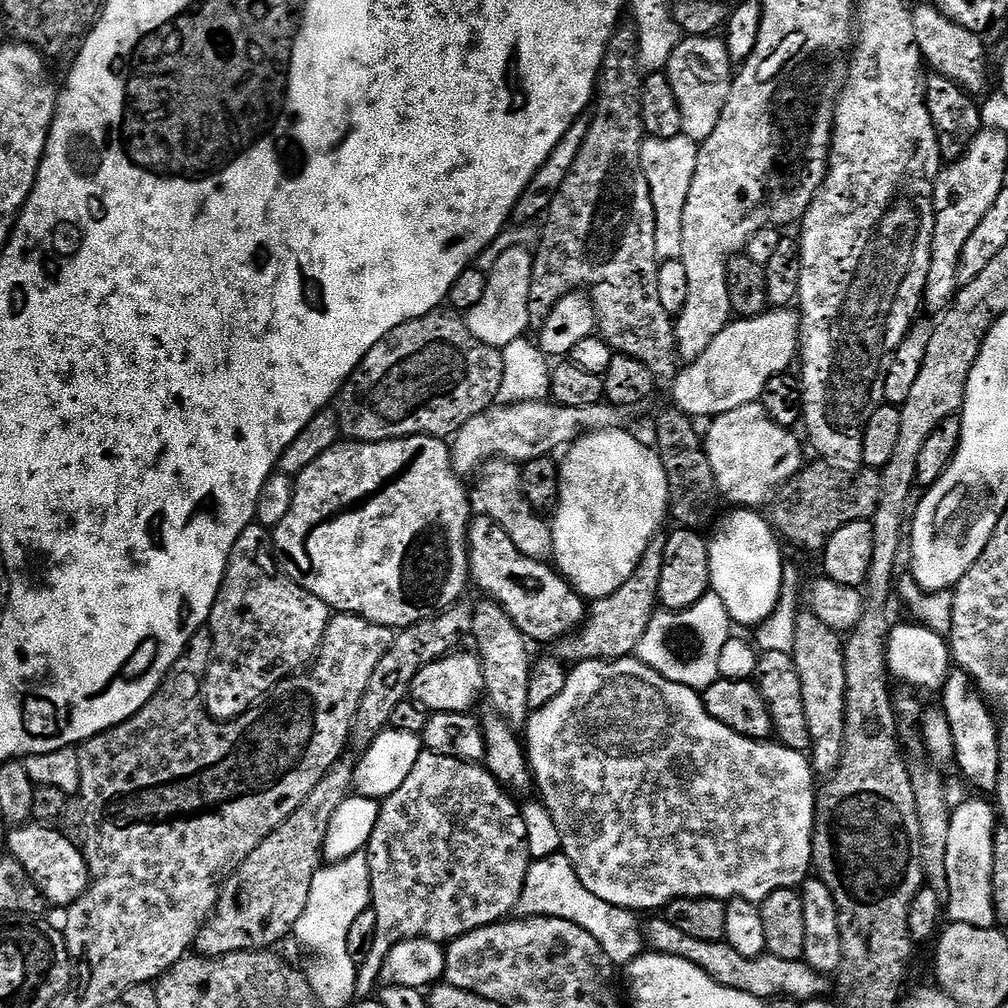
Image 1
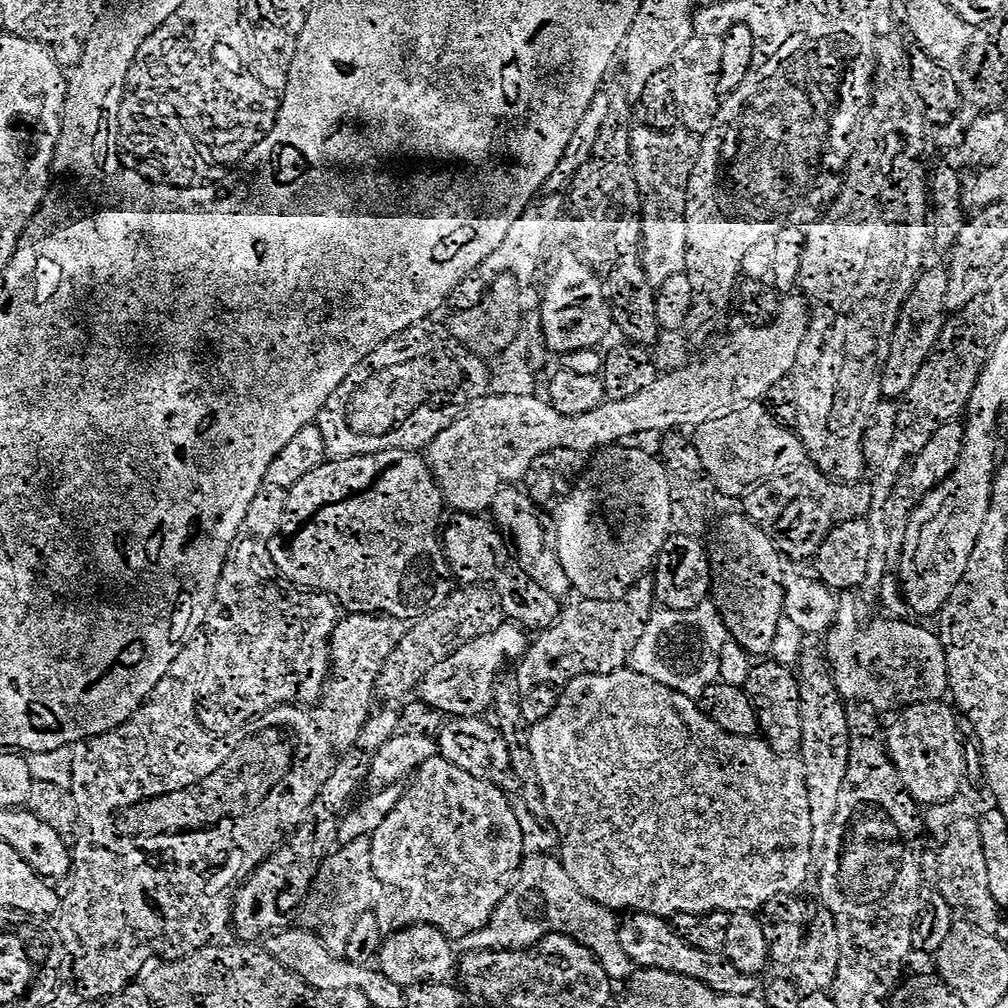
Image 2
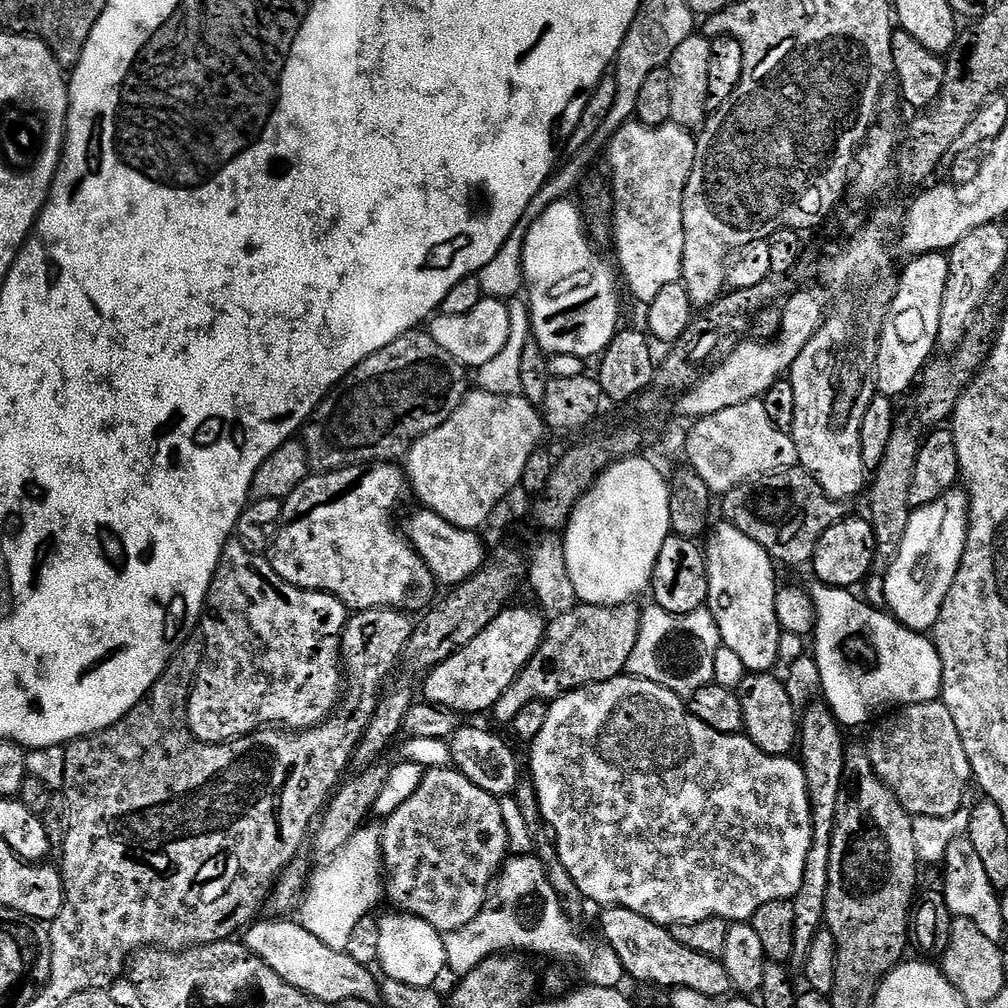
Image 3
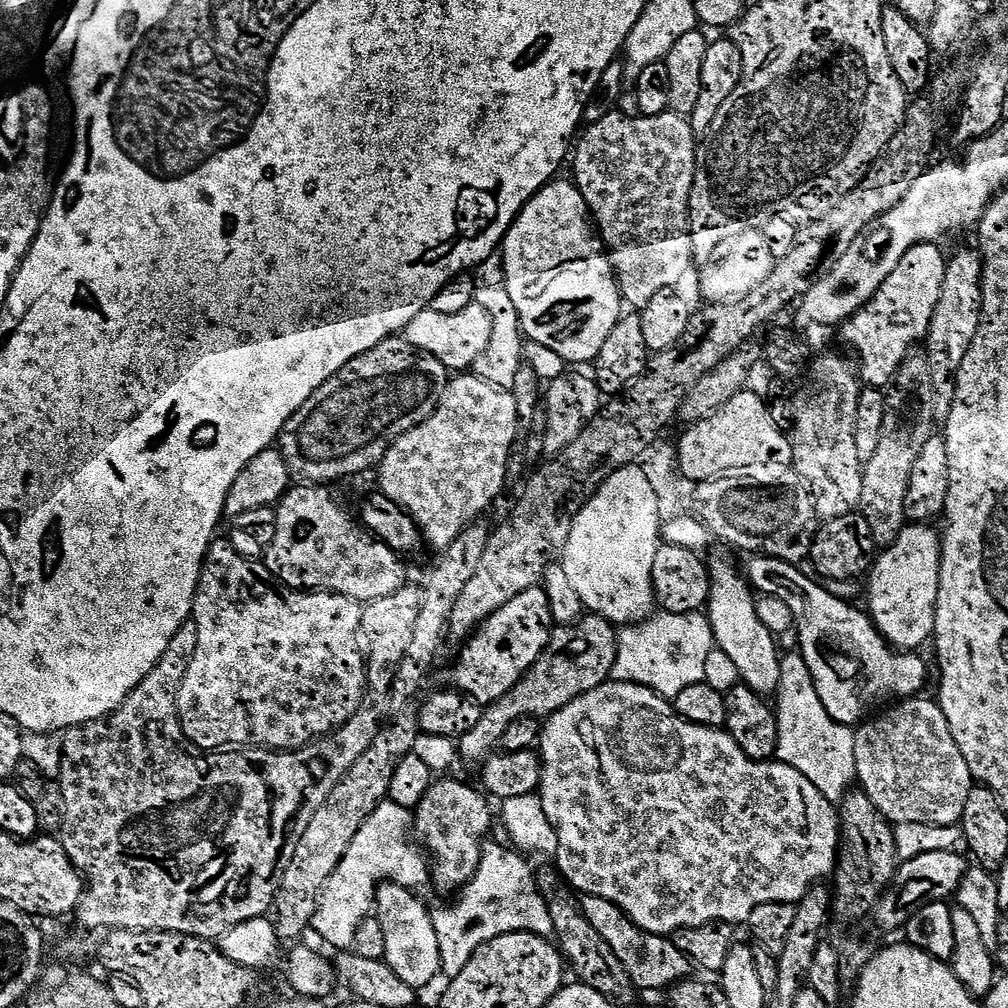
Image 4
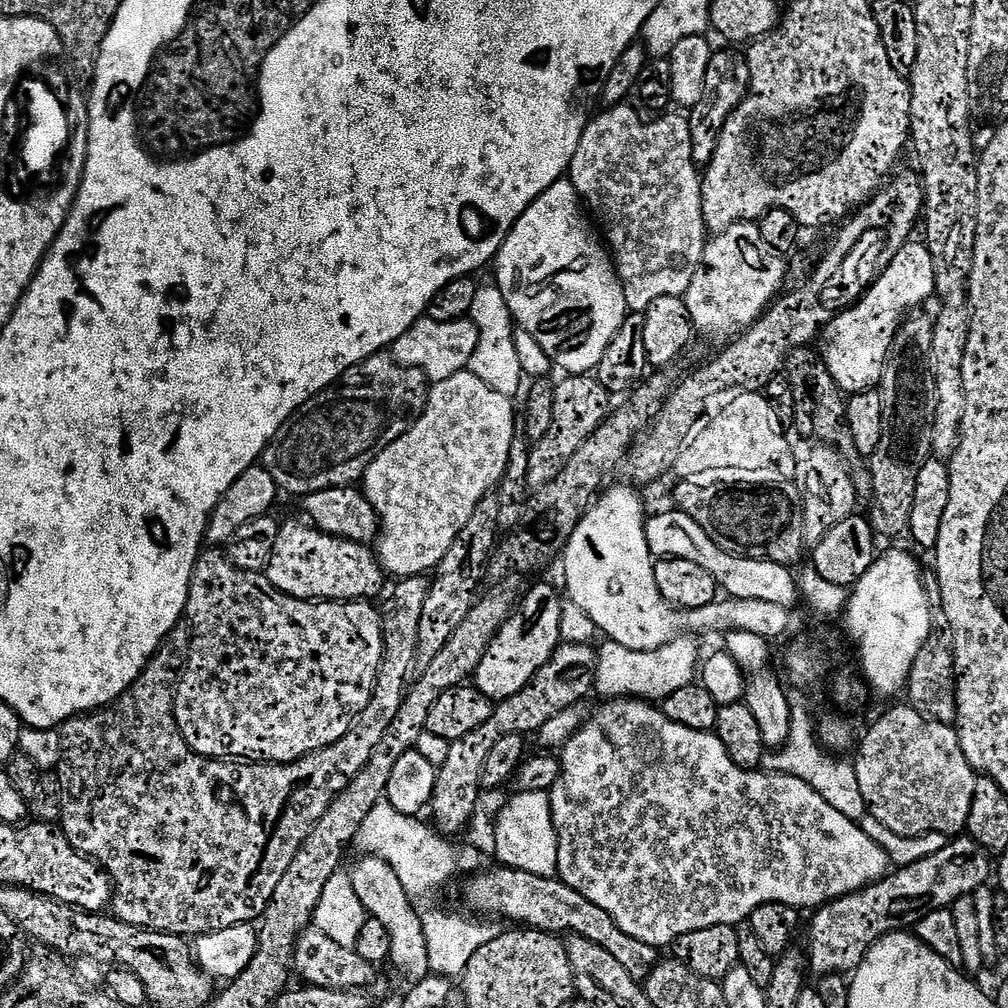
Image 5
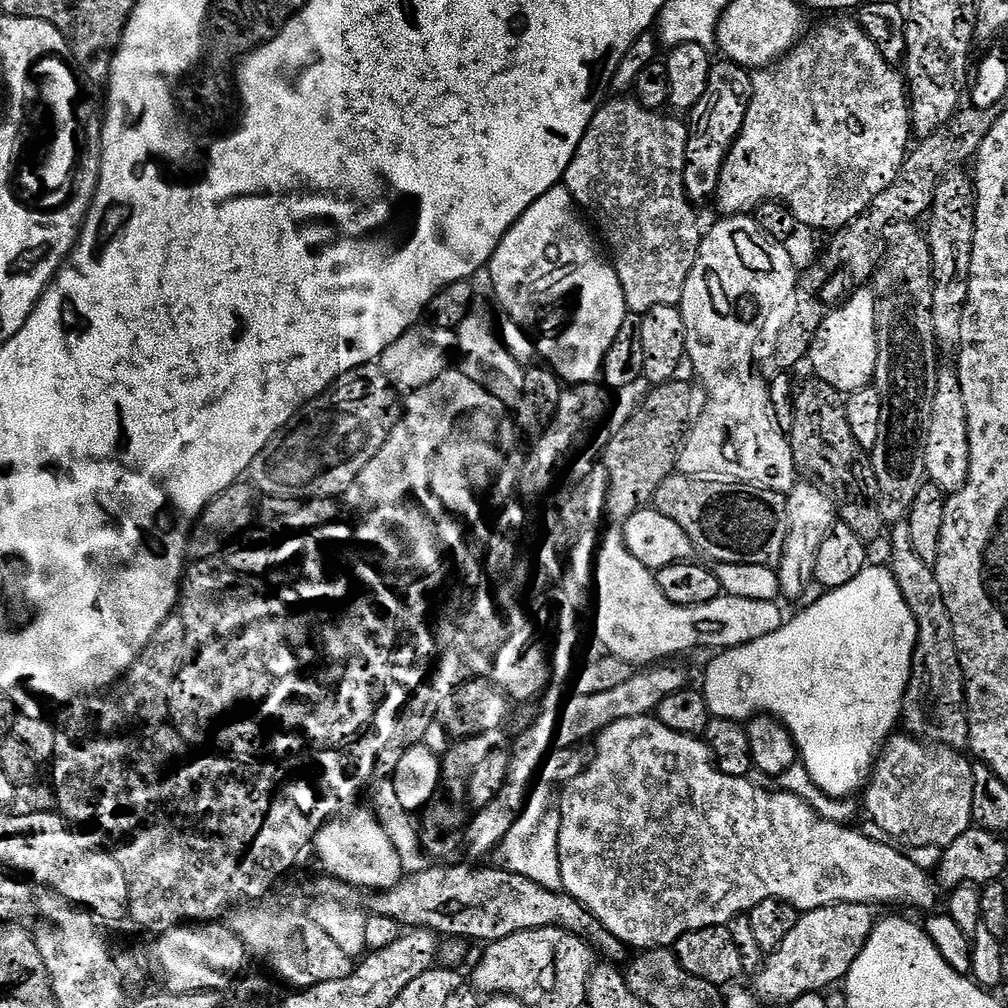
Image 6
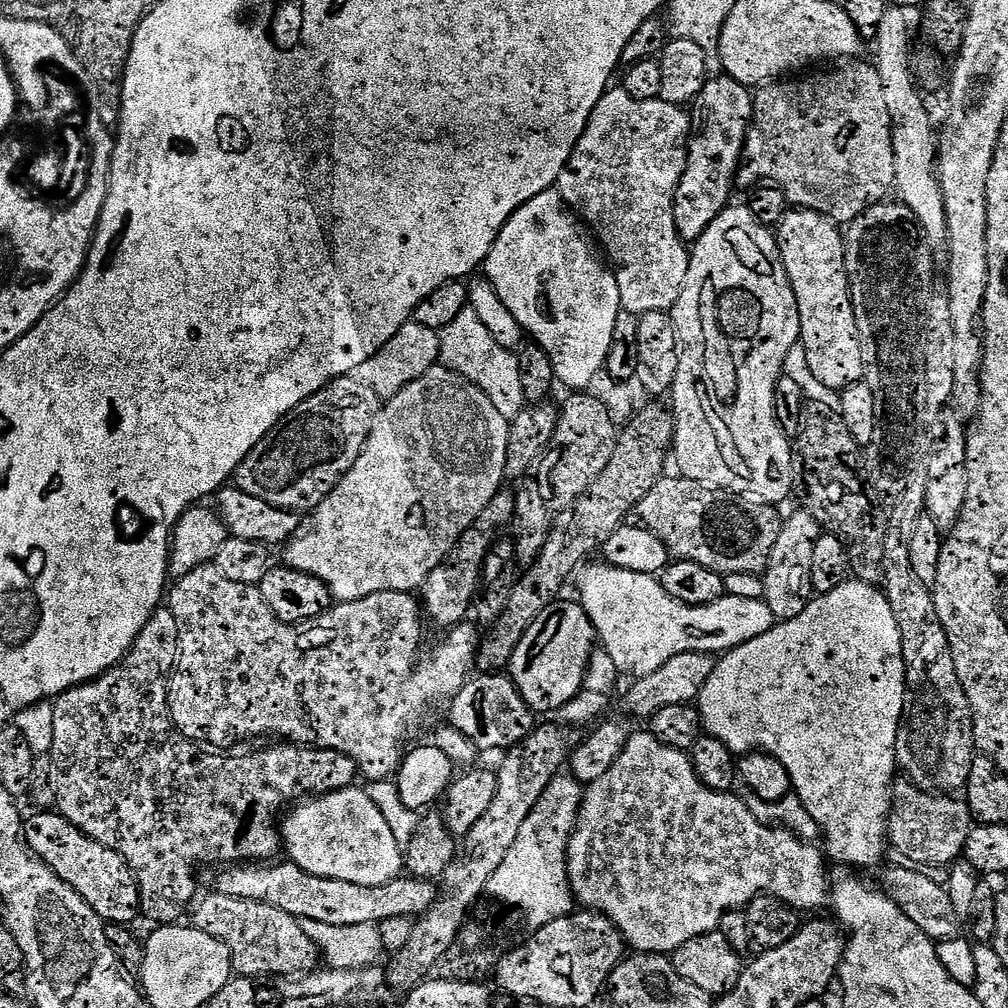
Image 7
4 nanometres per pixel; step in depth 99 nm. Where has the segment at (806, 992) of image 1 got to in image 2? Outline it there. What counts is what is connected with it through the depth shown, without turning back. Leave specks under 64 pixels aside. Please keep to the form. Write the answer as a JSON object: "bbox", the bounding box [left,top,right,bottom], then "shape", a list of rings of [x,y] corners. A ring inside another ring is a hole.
{"bbox":[620,912,756,996],"shape":[[[632,912],[625,915],[620,925],[620,941],[622,950],[630,954],[633,965],[636,968],[653,968],[654,970],[666,970],[674,974],[682,974],[686,978],[694,978],[710,990],[714,990],[723,996],[755,996],[756,976],[740,972],[730,958],[726,958],[723,952],[707,952],[706,950],[694,950],[682,938],[676,936],[671,923],[665,917],[646,914],[645,912]]]}

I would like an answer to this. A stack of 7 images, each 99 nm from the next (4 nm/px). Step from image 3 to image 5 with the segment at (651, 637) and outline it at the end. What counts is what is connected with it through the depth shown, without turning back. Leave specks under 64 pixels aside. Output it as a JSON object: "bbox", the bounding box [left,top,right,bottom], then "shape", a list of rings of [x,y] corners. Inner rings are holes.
{"bbox":[595,635,702,702],"shape":[[[684,635],[658,650],[626,650],[626,646],[605,639],[604,645],[599,645],[598,648],[595,695],[604,696],[600,698],[635,698],[645,702],[663,702],[667,696],[674,694],[674,690],[682,690],[682,686],[690,686],[697,679],[702,655],[700,656],[700,648],[695,642],[697,641],[691,635]]]}

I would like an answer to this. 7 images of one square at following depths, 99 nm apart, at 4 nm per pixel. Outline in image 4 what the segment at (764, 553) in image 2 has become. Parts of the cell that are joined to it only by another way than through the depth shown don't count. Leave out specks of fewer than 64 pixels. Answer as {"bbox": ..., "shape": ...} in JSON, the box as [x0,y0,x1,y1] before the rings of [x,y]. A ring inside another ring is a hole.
{"bbox":[706,560,782,696],"shape":[[[728,560],[711,561],[712,589],[708,595],[706,615],[712,623],[715,647],[727,654],[738,666],[741,681],[763,696],[773,695],[779,686],[782,651],[773,635],[759,617],[757,597],[747,579]],[[741,576],[741,577],[740,577]],[[753,596],[753,597],[752,597]]]}

